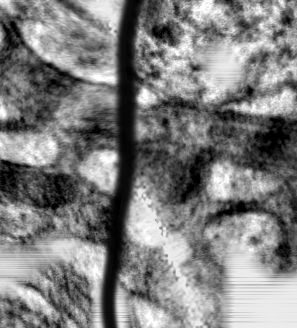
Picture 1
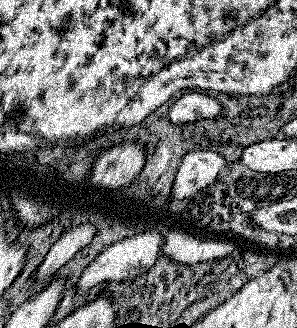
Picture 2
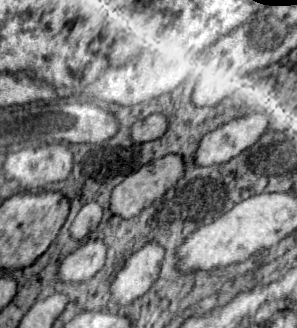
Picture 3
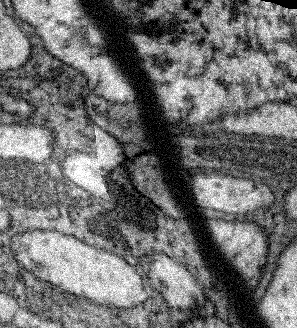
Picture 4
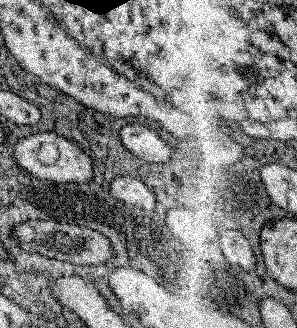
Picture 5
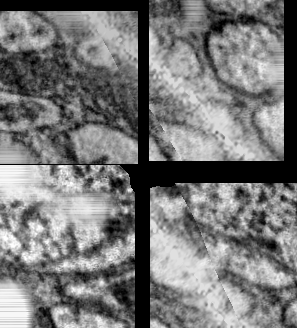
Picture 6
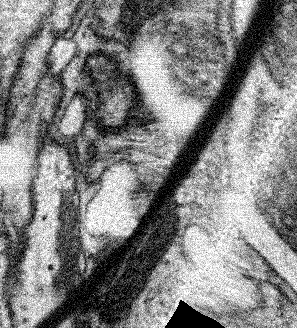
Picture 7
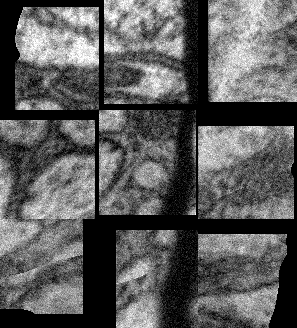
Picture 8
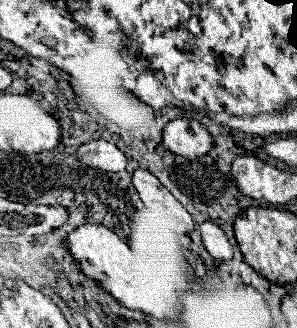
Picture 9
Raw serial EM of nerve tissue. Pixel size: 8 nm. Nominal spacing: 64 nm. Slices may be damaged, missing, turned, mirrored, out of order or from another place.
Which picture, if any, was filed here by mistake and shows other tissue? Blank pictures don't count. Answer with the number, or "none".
7

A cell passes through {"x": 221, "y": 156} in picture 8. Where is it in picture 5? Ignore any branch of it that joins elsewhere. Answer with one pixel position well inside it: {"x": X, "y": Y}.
{"x": 127, "y": 190}

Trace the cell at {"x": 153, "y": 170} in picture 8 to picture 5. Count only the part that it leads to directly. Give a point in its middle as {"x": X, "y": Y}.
{"x": 239, "y": 251}

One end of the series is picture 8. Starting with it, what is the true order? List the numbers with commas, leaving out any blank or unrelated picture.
8, 3, 4, 1, 2, 6, 9, 5

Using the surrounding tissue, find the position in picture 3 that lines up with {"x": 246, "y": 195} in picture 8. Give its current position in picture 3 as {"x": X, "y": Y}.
{"x": 285, "y": 166}

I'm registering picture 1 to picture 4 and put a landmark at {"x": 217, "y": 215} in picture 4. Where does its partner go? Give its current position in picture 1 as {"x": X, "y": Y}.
{"x": 223, "y": 209}

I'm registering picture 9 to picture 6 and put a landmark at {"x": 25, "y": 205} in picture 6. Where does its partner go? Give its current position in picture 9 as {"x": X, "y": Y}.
{"x": 217, "y": 52}

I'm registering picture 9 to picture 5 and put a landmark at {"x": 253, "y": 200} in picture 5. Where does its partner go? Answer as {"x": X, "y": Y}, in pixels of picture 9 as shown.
{"x": 228, "y": 190}

